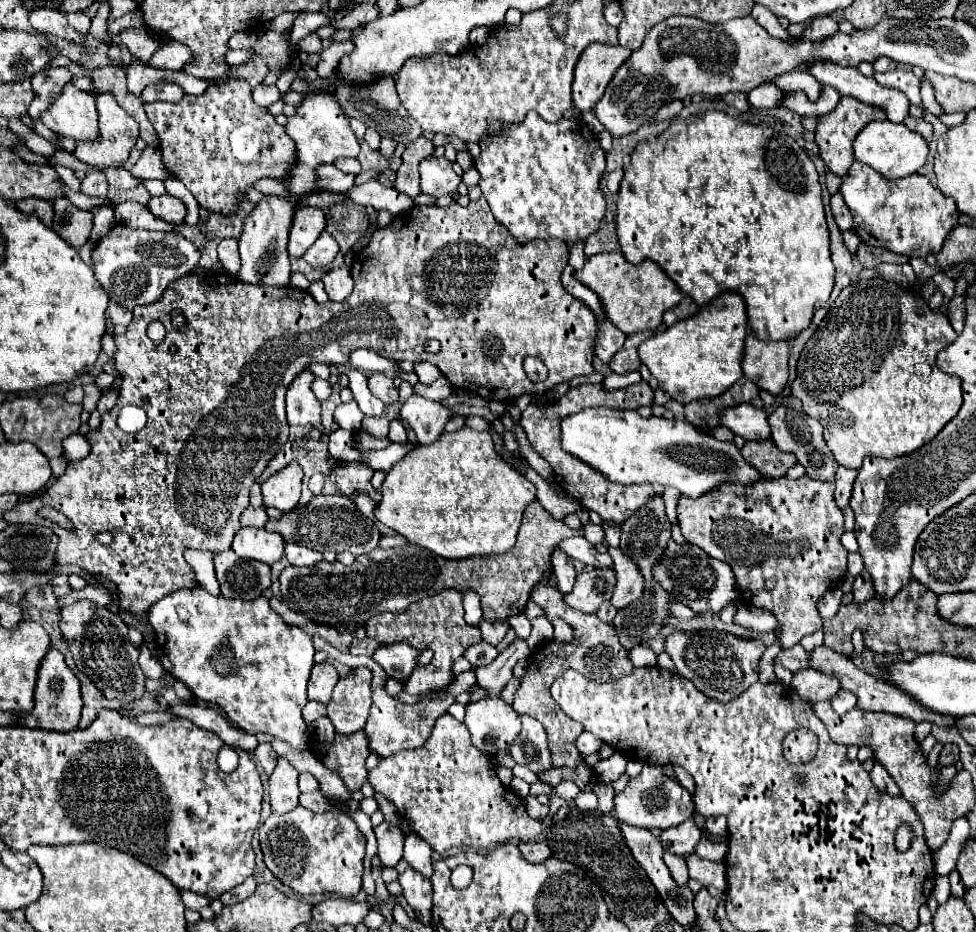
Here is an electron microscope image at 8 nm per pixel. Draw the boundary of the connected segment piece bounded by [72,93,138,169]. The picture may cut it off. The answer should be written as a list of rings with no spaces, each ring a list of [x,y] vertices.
[[[100,93],[96,95],[96,107],[98,107],[98,113],[100,113],[100,141],[96,143],[78,143],[76,145],[76,151],[72,153],[76,159],[84,161],[84,163],[90,163],[94,165],[96,169],[104,169],[104,167],[110,167],[110,165],[122,165],[132,147],[136,145],[136,139],[138,139],[138,123],[118,105],[116,97],[112,93]]]

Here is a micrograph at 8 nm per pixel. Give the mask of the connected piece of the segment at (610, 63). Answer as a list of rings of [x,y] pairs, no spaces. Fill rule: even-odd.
[[[592,43],[582,51],[576,69],[574,69],[574,85],[572,85],[572,101],[584,113],[592,111],[596,101],[604,95],[610,79],[616,69],[632,55],[630,49],[620,45],[602,45]]]

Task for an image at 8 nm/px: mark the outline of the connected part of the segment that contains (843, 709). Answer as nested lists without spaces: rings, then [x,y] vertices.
[[[838,691],[834,697],[832,697],[832,709],[838,713],[838,715],[844,715],[848,713],[850,709],[856,707],[856,695],[850,693],[850,691]]]

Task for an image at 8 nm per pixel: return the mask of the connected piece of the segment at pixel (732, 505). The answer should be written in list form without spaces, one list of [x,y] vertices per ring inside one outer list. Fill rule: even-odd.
[[[780,477],[754,485],[752,489],[744,489],[742,485],[720,485],[720,489],[714,489],[700,499],[680,497],[678,525],[686,541],[698,545],[710,557],[726,561],[732,567],[736,587],[744,603],[768,609],[776,615],[780,621],[776,635],[784,649],[796,645],[806,633],[810,635],[822,629],[822,619],[818,615],[816,603],[846,575],[848,555],[848,551],[840,545],[840,535],[844,533],[844,517],[834,503],[834,483],[816,481],[810,477],[796,481]]]

